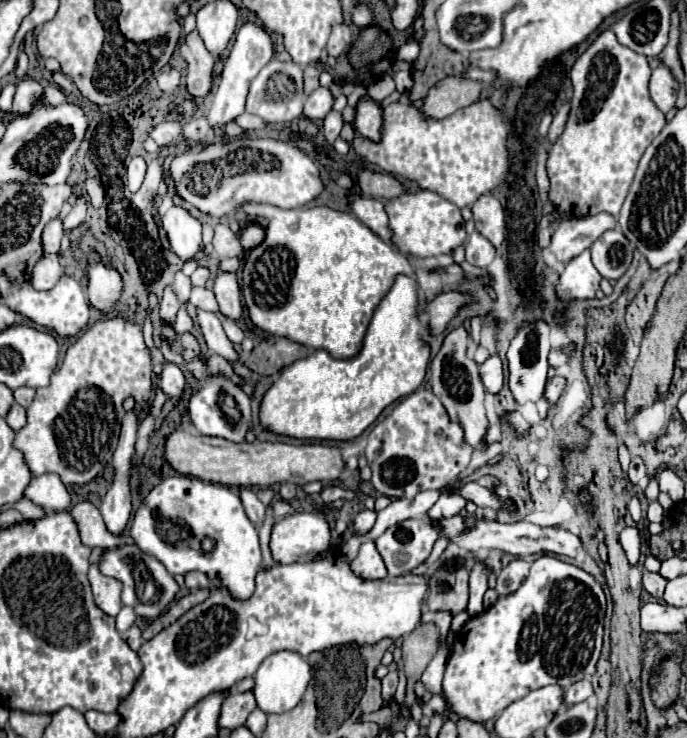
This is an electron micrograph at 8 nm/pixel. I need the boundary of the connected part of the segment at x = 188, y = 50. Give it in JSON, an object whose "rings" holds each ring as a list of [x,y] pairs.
{"rings":[[[190,33],[180,41],[180,53],[188,63],[188,75],[186,75],[186,89],[188,93],[198,99],[206,97],[212,91],[212,79],[214,79],[214,57],[206,51],[204,43],[200,41],[198,33]]]}

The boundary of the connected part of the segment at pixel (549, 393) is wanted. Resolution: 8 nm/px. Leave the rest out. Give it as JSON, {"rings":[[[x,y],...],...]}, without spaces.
{"rings":[[[556,375],[554,379],[550,379],[550,381],[546,383],[546,393],[544,393],[544,395],[546,395],[546,399],[550,401],[550,405],[558,401],[562,389],[564,389],[564,377],[560,377],[560,375]]]}

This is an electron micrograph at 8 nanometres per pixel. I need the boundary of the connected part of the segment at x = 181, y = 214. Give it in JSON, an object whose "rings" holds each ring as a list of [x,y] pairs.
{"rings":[[[170,207],[170,211],[162,217],[162,227],[168,235],[170,249],[182,263],[196,257],[202,247],[202,225],[198,219],[182,207]]]}

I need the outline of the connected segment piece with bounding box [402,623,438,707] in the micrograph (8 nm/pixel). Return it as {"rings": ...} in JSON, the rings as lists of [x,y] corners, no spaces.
{"rings":[[[422,623],[404,637],[402,661],[404,661],[406,679],[408,679],[408,691],[406,691],[408,707],[414,701],[418,701],[414,695],[414,683],[422,677],[426,665],[432,661],[436,651],[438,651],[438,629],[434,623]]]}

